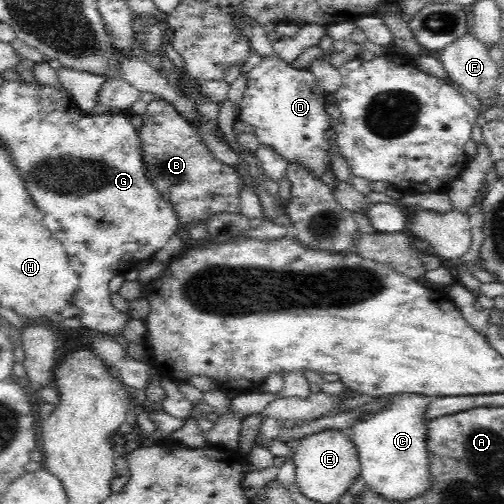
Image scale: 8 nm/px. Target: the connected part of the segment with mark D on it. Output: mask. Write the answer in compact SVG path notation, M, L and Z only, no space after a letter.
M276 55L262 58L259 65L255 66L246 76L247 85L244 96L240 102L239 120L254 126L253 132L260 144L265 144L274 149L290 164L301 164L314 176L322 176L331 167L332 156L328 148L333 141L330 138L332 128L338 120L332 119L326 112L325 90L318 84L314 73L292 67Z

